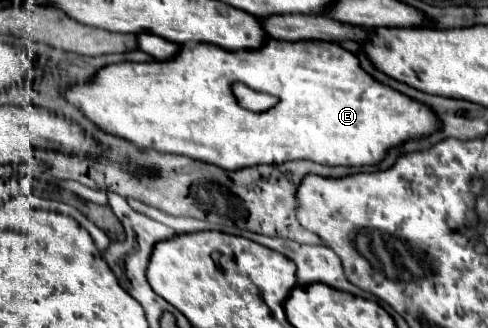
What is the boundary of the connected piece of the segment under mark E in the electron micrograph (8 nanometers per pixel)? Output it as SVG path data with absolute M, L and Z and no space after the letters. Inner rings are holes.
M268 39L262 47L258 49L246 49L246 51L226 51L222 47L216 45L208 45L208 43L184 43L178 51L178 55L174 55L168 61L148 61L148 63L114 63L114 65L106 65L100 71L96 71L96 75L88 81L88 83L78 83L68 87L64 93L64 99L74 105L76 109L80 109L84 113L84 117L88 117L98 129L102 129L104 133L116 135L120 139L130 141L132 145L136 145L138 149L156 149L160 153L174 153L174 155L184 155L196 161L204 161L228 171L236 171L242 167L252 167L252 165L262 165L262 163L286 163L286 161L294 161L294 159L310 159L322 165L374 165L378 163L386 151L390 147L394 147L396 143L402 143L404 139L410 139L412 135L430 135L432 131L436 131L436 119L432 119L432 111L428 111L428 107L420 107L420 103L412 103L410 99L404 99L404 95L400 95L398 91L392 91L390 87L384 87L382 83L376 83L376 79L372 79L366 71L362 71L362 67L358 65L358 59L348 53L346 49L338 47L336 43L328 43L328 41L276 41L276 39ZM234 81L242 81L248 87L262 91L262 93L270 93L274 97L278 97L278 105L264 111L264 113L252 113L248 109L242 109L234 95L230 85Z

